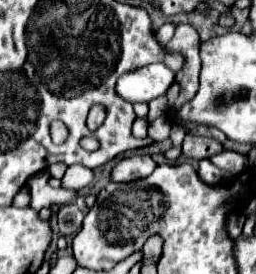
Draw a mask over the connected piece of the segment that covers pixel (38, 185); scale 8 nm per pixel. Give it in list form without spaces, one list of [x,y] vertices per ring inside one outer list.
[[[44,170],[44,172],[36,173],[27,181],[31,191],[30,206],[34,210],[40,210],[40,208],[52,206],[52,204],[62,206],[62,204],[70,204],[70,202],[76,200],[76,194],[72,190],[64,190],[64,188],[62,190],[54,190],[54,188],[50,188],[48,186],[48,178],[50,177],[50,174]]]

